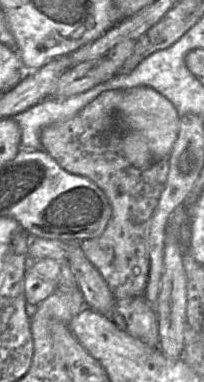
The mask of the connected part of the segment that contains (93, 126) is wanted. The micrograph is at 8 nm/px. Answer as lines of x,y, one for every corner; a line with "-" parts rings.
121,90
104,91
74,117
53,123
43,128
40,134
42,150
66,172
87,178
94,183
111,204
112,216
103,234
82,241
80,248
105,280
115,300
140,297
145,294
149,274
150,225
169,171
167,159
157,160
146,168
137,168
122,154
123,121
118,113
118,106
123,95
124,91

